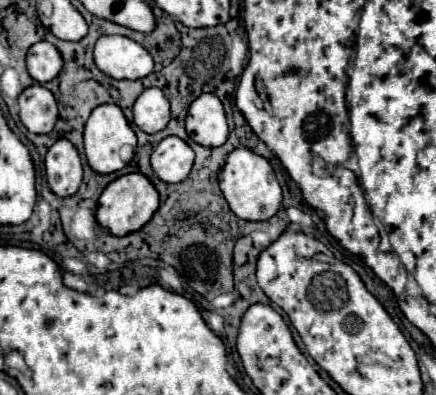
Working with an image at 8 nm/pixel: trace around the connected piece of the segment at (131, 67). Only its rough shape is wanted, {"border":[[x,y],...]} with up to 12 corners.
{"border":[[102,35],[96,67],[112,79],[152,73],[150,53],[120,35]]}

